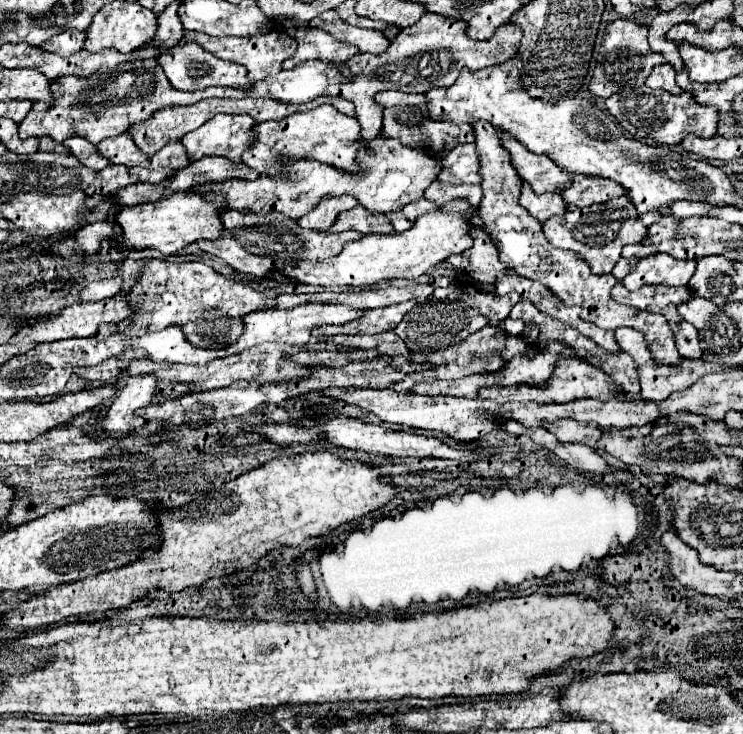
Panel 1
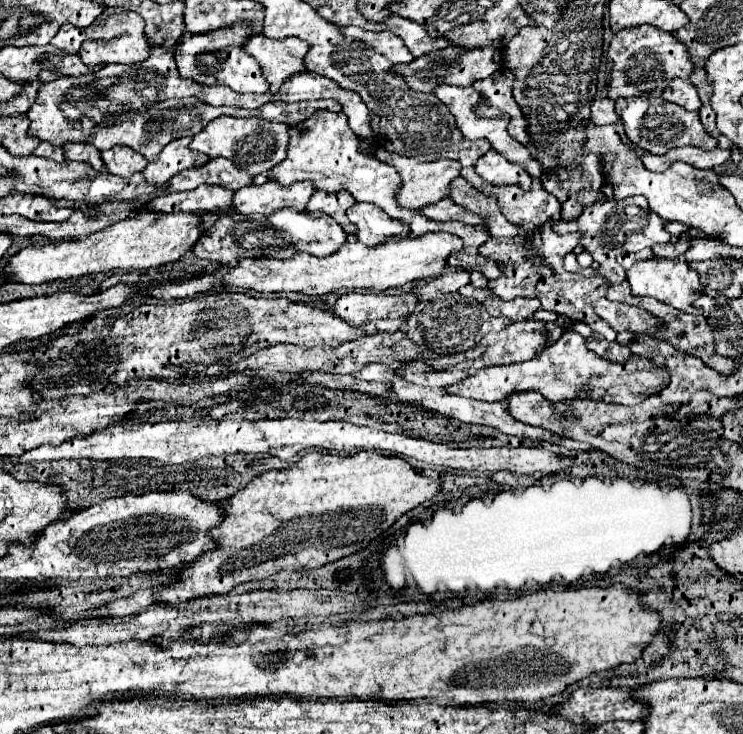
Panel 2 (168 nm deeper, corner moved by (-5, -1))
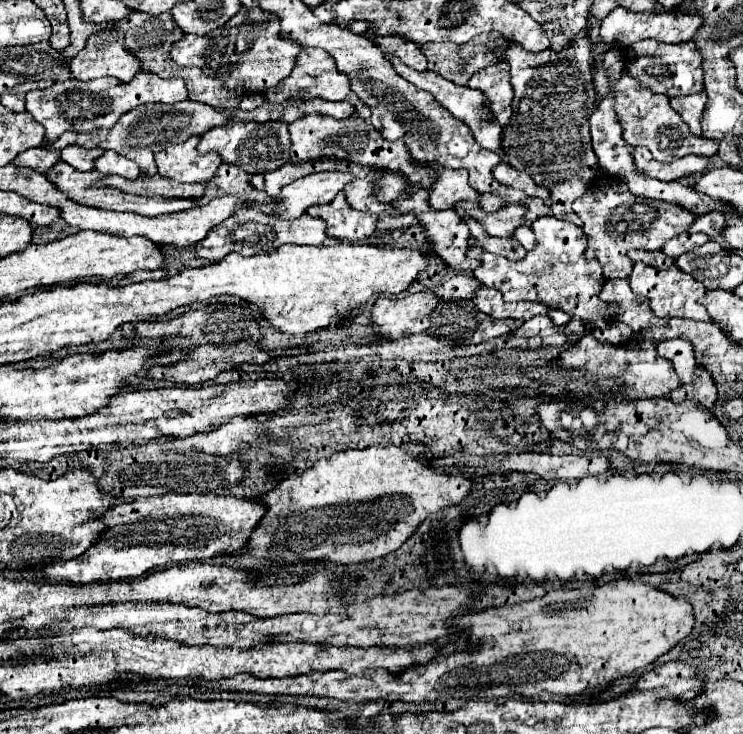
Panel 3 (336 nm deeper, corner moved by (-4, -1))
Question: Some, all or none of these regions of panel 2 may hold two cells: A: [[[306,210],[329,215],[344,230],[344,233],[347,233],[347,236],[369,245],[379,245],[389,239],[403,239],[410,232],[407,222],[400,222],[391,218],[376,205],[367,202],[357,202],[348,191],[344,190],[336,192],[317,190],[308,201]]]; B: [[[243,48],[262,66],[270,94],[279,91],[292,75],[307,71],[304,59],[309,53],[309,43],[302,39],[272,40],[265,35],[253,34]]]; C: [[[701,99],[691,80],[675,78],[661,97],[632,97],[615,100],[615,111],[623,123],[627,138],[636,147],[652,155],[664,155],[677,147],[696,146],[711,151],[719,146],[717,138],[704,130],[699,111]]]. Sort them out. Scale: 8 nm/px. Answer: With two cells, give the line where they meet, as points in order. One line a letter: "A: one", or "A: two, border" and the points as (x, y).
A: two, border (356, 201), (346, 210), (347, 218), (356, 227), (354, 237)
B: one
C: two, border (661, 96), (668, 101), (680, 104), (687, 110), (698, 112)

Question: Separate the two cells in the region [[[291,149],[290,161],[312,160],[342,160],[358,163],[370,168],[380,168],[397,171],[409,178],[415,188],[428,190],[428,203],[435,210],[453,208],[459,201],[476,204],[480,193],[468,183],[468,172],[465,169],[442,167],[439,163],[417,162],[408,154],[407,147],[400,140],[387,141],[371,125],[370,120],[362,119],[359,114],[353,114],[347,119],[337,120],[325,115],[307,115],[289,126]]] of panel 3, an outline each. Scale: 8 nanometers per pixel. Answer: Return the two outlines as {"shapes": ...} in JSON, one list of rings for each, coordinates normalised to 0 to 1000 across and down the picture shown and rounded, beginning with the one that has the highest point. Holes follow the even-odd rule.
{"shapes":[[[[478,154],[467,162],[458,163],[433,155],[413,157],[392,168],[389,176],[393,195],[390,219],[393,222],[431,217],[471,219],[498,229],[534,233],[546,238],[559,256],[571,259],[576,259],[581,244],[585,243],[584,233],[571,230],[553,215],[553,210],[549,210],[549,203],[542,193],[515,189],[499,170],[498,163],[487,162],[483,155]]],[[[561,221],[571,230],[584,233],[585,243],[581,244],[576,256],[576,277],[585,286],[599,286],[610,283],[610,278],[618,274],[641,278],[646,263],[637,257],[630,249],[630,234],[626,230],[607,230],[595,228],[591,222]]]]}

